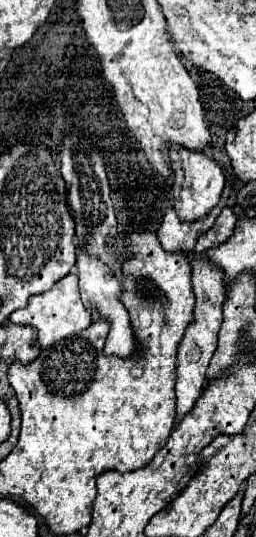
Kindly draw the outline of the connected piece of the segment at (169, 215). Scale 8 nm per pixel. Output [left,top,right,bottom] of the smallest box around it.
[158,186,230,254]

